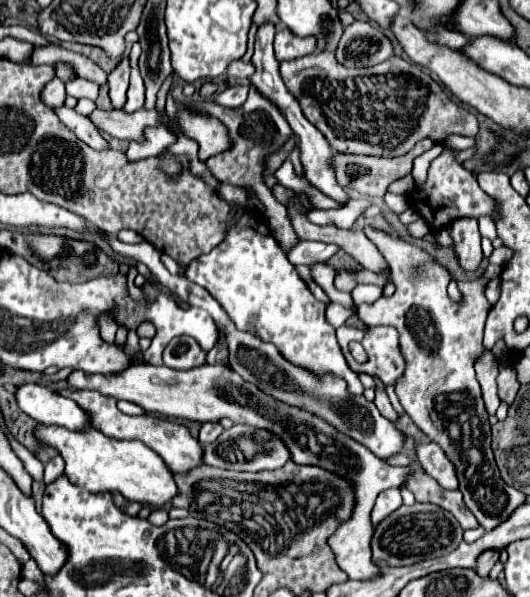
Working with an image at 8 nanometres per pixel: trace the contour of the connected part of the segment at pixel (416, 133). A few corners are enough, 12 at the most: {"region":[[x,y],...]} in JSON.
{"region":[[403,57],[281,63],[335,153],[399,157],[477,117]]}

